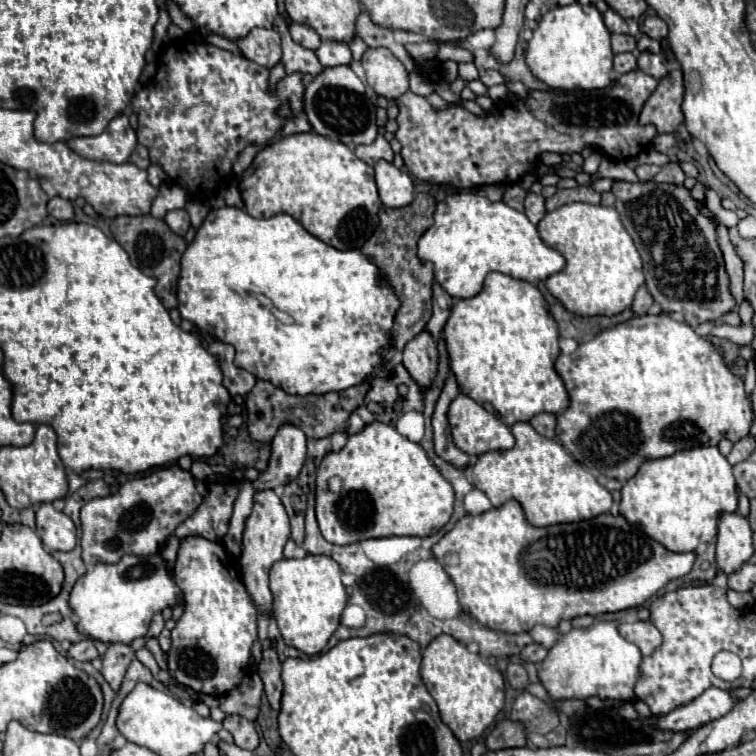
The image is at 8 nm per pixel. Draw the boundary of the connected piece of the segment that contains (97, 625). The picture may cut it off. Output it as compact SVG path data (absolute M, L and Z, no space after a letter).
M128 554L118 564L94 564L70 592L70 608L78 616L76 626L80 632L108 644L130 644L134 638L144 636L156 612L174 608L182 600L184 594L174 580L172 568L160 554Z

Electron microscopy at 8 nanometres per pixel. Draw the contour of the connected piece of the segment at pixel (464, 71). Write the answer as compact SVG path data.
M460 62L458 64L458 74L468 82L468 80L476 80L478 78L478 70L472 62Z

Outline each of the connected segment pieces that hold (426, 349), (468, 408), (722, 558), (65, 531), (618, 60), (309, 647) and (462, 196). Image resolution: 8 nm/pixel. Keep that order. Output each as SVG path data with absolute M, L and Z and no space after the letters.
M420 332L404 346L404 368L410 372L422 392L432 388L438 372L438 348L428 332Z
M460 394L450 404L448 420L450 420L450 430L452 430L452 438L454 438L456 446L460 450L464 450L466 454L480 456L480 454L490 452L490 450L506 450L506 448L512 448L514 442L516 442L510 428L502 420L498 420L494 414L486 412L476 400L472 400L466 394Z
M736 514L720 516L718 542L716 542L716 566L720 574L734 574L754 554L752 530L746 518Z
M40 504L36 510L36 532L50 552L74 550L76 526L64 512L54 510L52 504Z
M624 52L624 54L616 54L614 56L614 74L622 76L630 70L636 70L636 56L632 52Z
M306 556L302 560L280 560L270 570L270 590L274 594L274 620L288 646L306 654L318 654L340 626L340 616L348 604L342 584L342 570L330 556Z
M456 192L438 202L432 228L428 228L428 232L420 238L418 256L420 260L430 260L434 264L438 284L452 298L476 296L490 272L538 282L564 270L566 266L566 258L540 238L538 228L524 212L472 192Z

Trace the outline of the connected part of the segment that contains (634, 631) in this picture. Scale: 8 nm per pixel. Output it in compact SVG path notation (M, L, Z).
M638 620L634 624L622 622L622 624L618 624L618 632L626 640L634 642L642 650L642 656L652 654L662 644L662 634L658 632L658 628L652 622L642 622L642 620Z

